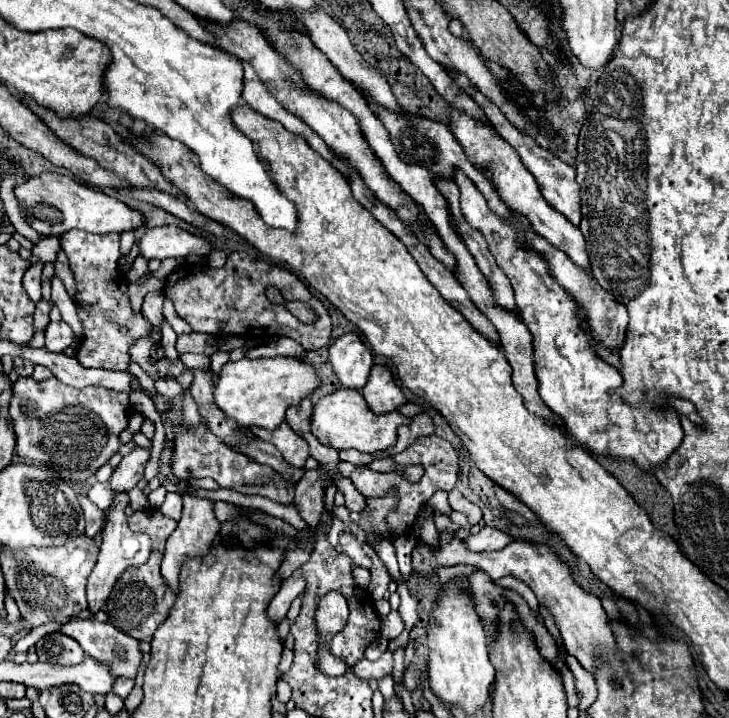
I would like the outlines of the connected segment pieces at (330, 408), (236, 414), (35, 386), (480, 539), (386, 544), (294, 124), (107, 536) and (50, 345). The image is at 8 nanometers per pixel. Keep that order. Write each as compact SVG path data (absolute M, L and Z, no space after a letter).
M337 389L335 393L323 397L315 407L313 407L313 419L311 419L311 431L313 435L323 443L329 445L337 451L341 449L357 449L363 453L377 453L393 447L397 443L397 429L401 425L409 425L411 417L405 417L397 411L393 413L383 413L377 415L373 413L363 395L355 389Z
M261 357L253 361L239 359L239 361L229 361L223 365L219 373L219 383L215 385L215 403L221 407L221 411L227 417L235 419L243 429L253 425L265 427L265 429L277 429L285 419L285 411L293 405L299 405L301 399L309 397L319 385L321 385L321 379L315 373L315 367L301 357Z
M21 377L13 385L9 407L17 435L17 455L49 469L67 483L87 481L121 447L119 433L129 423L129 407L127 393L115 393L101 387L73 389L55 377L45 381Z
M483 527L477 535L471 535L469 539L465 539L465 543L469 545L469 549L473 551L497 551L503 549L505 545L509 545L513 541L511 535L493 529L493 527Z
M375 539L373 549L375 549L375 553L379 555L379 559L389 567L391 577L393 577L397 583L401 583L403 577L399 575L399 569L397 569L397 557L395 557L395 547L393 547L393 543L391 543L389 539Z
M243 61L245 67L245 87L243 87L243 99L245 103L255 109L257 113L279 121L281 125L285 125L289 131L293 131L295 135L301 135L313 151L317 151L319 155L323 155L329 163L333 163L339 171L343 171L345 177L349 177L349 167L335 157L335 153L331 149L327 149L327 145L319 139L319 135L315 131L311 131L309 125L305 125L303 121L297 121L297 117L293 113L289 113L287 109L283 109L273 97L271 93L267 93L265 85L259 81L259 77L255 77L255 69L251 69L251 65L247 65Z
M115 493L115 499L107 511L107 523L103 529L103 543L101 543L101 551L99 551L99 561L97 561L93 573L89 575L89 581L87 581L87 603L89 603L91 615L95 615L97 611L101 611L105 607L105 603L111 595L111 589L117 583L117 579L121 577L121 573L129 567L143 565L151 553L151 539L143 537L141 533L133 533L127 527L125 508L129 503L127 493Z
M65 321L49 323L47 333L45 333L45 341L47 341L45 343L47 349L51 349L53 353L61 353L75 341L75 333Z

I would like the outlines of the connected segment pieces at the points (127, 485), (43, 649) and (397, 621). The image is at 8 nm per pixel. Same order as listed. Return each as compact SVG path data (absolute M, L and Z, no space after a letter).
M135 447L129 455L125 455L119 463L119 467L113 471L109 483L113 491L129 491L133 489L141 479L145 471L145 463L149 461L149 451L143 447Z
M53 633L53 635L41 637L37 641L35 649L37 649L39 661L57 663L57 665L77 665L85 657L83 649L71 637L67 637L63 633Z
M391 611L387 617L381 619L381 635L385 639L395 639L399 635L399 629L403 629L403 619L399 617L397 611Z

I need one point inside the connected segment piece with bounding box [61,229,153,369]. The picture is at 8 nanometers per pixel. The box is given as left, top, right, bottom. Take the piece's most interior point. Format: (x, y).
(102, 299)

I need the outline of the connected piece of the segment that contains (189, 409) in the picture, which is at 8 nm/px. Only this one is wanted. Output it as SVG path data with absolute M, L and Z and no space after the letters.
M185 391L185 399L183 399L183 403L185 403L185 425L187 427L195 427L195 425L199 425L199 423L203 423L203 417L199 415L199 411L197 411L197 405L195 405L195 401L193 401L193 397L189 395L189 391Z

